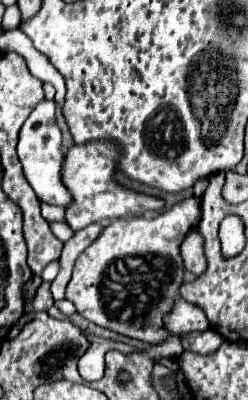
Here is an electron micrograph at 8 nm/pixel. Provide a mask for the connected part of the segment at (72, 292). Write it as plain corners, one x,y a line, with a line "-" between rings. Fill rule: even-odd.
115,141
73,145
63,161
63,183
73,195
73,203
67,205
67,225
73,231
97,221
107,225
101,237
77,259
67,285
67,299
95,325
145,343
163,343
171,337
163,317
171,313
185,275
179,245
199,223
201,199
189,197
166,210
161,197
119,185
115,181
117,163
119,145
-
137,257
143,261
143,269
135,269
-
119,259
125,261
125,267
119,267

